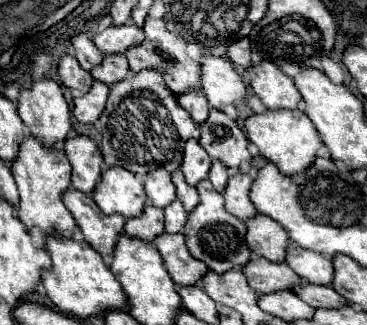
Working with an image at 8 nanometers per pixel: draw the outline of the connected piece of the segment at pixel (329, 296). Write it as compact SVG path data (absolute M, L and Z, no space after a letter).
M300 284L300 288L296 288L296 294L312 304L314 308L342 308L348 302L332 288L332 286L314 286L314 284Z

